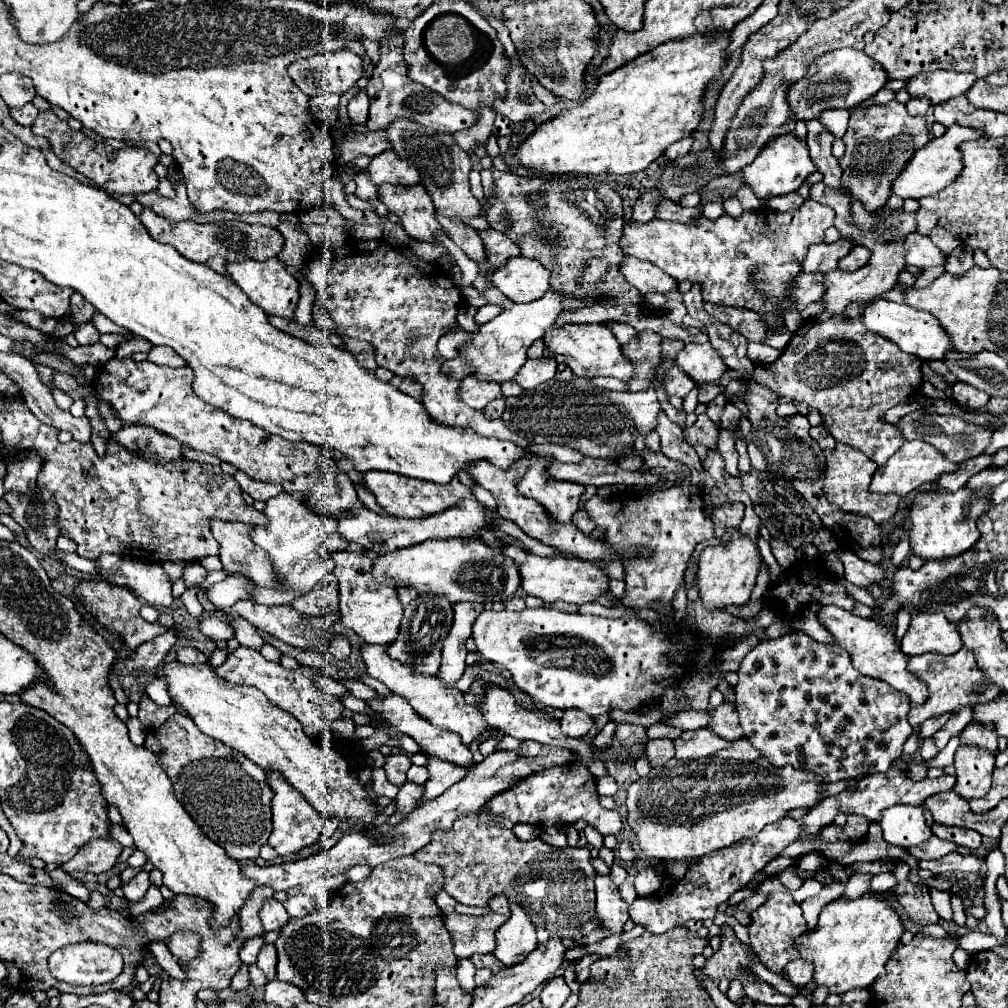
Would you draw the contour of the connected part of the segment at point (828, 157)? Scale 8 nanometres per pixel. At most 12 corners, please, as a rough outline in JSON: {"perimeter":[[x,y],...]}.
{"perimeter":[[807,122],[807,144],[823,182],[843,192],[841,168],[831,154],[833,134]]}

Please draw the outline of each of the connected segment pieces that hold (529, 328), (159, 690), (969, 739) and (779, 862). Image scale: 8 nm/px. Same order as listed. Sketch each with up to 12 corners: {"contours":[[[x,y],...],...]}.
{"contours":[[[563,294],[515,304],[473,334],[461,358],[485,382],[511,380],[555,324]],[[153,678],[145,694],[159,706],[169,706],[171,698],[163,678]],[[971,722],[961,732],[961,744],[997,750],[997,734]],[[778,857],[760,873],[777,874],[794,865],[791,857]]]}

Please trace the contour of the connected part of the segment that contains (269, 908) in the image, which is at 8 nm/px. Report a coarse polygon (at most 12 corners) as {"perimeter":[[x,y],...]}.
{"perimeter":[[275,898],[263,902],[259,916],[265,932],[279,930],[289,920]]}

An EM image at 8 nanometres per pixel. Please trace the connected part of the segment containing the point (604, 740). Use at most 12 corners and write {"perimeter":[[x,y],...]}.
{"perimeter":[[615,722],[607,726],[593,740],[595,748],[603,748],[611,742]]}

